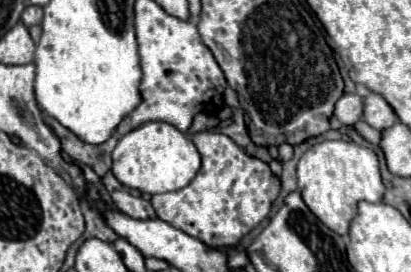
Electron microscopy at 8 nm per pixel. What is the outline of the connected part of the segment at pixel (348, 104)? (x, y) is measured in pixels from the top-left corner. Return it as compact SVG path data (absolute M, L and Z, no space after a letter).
M345 94L335 104L335 116L341 124L355 124L363 116L363 100L357 94Z

